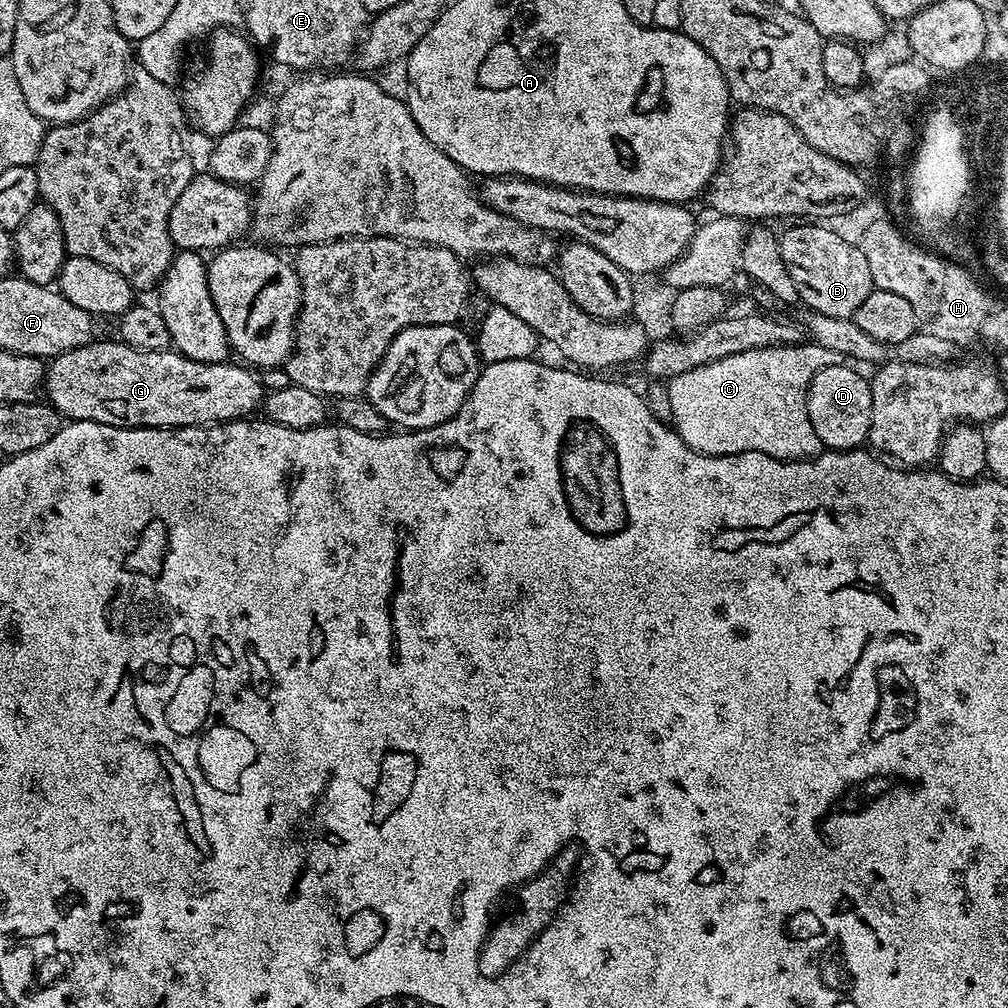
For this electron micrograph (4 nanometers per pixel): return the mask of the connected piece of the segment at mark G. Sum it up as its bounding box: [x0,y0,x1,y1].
[43,339,266,428]

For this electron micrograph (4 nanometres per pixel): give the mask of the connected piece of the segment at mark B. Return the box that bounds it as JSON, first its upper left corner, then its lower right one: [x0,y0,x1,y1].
[779,222,873,318]

